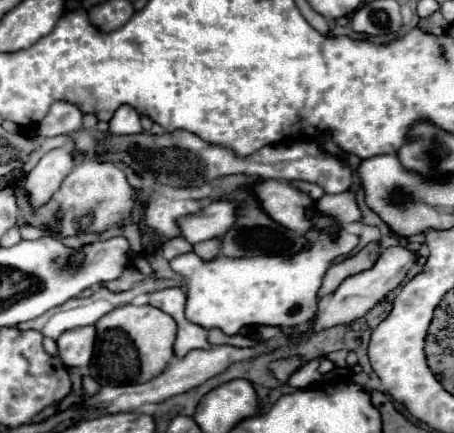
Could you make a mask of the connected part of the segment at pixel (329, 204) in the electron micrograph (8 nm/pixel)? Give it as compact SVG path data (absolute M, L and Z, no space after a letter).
M343 191L337 195L323 195L317 201L317 209L311 211L311 215L331 215L337 219L337 223L351 223L361 221L361 209L357 205L357 195L353 191Z

